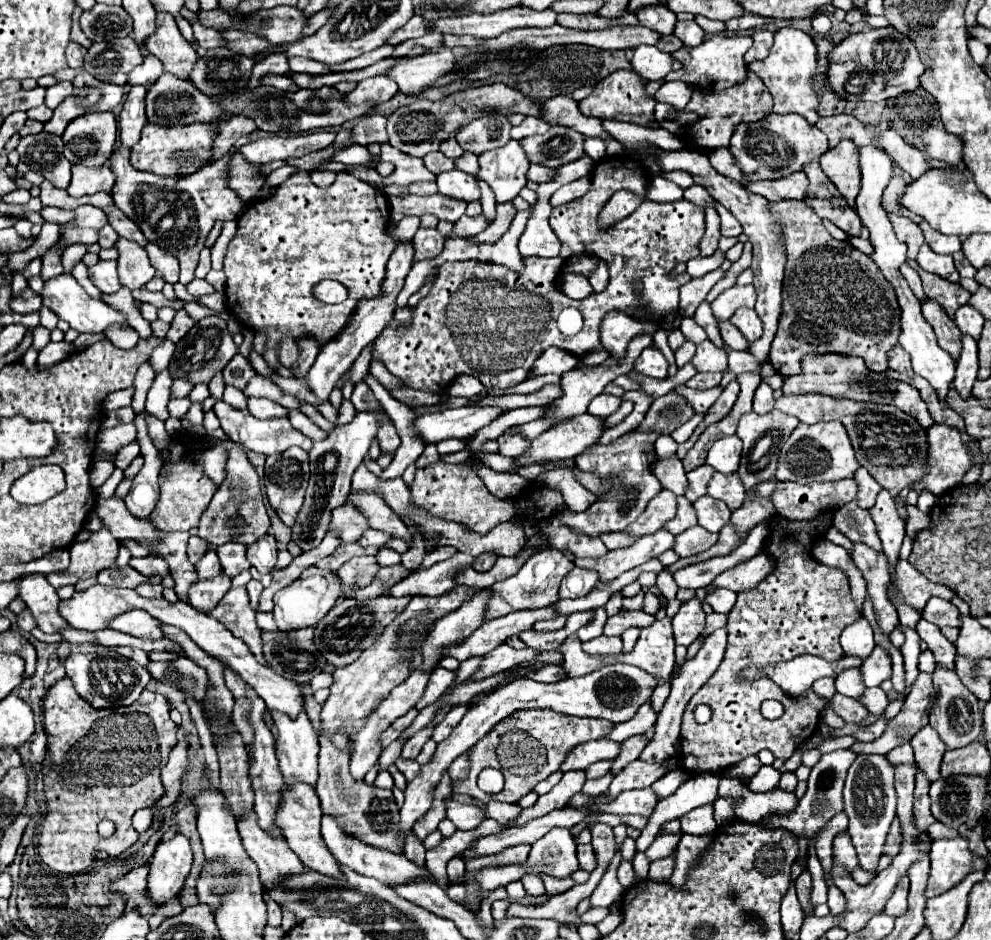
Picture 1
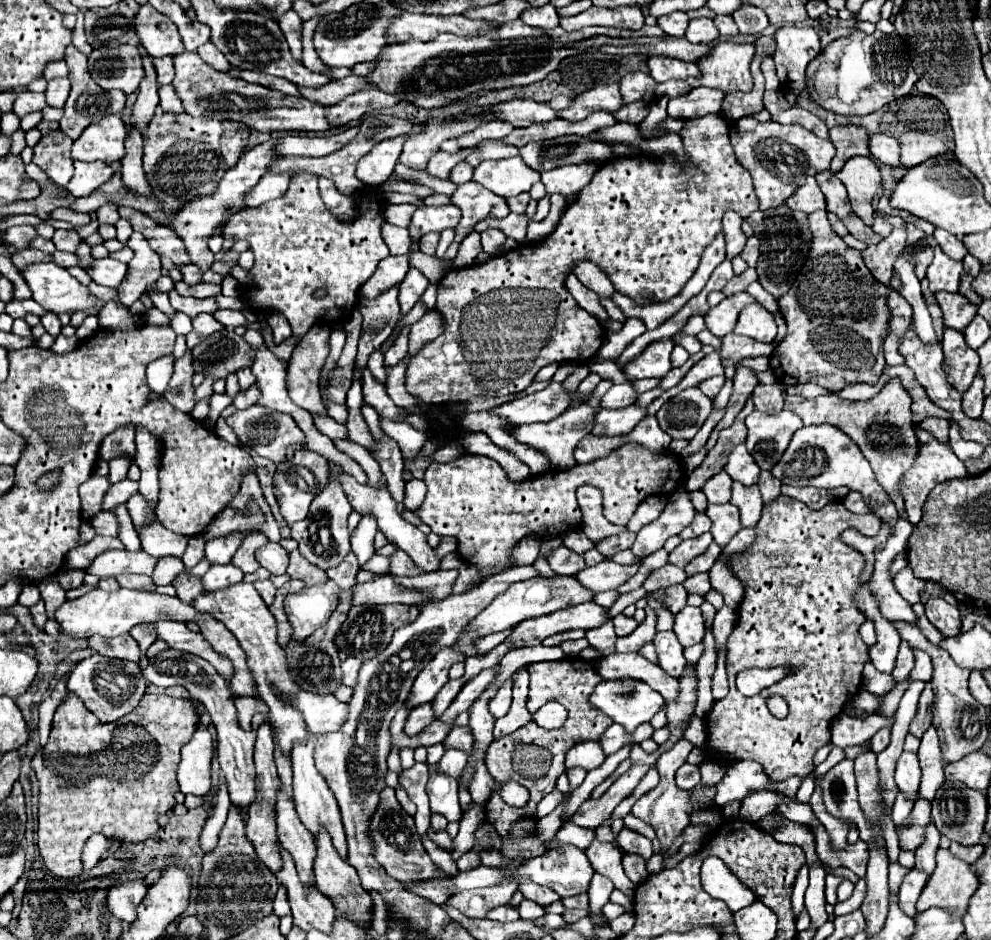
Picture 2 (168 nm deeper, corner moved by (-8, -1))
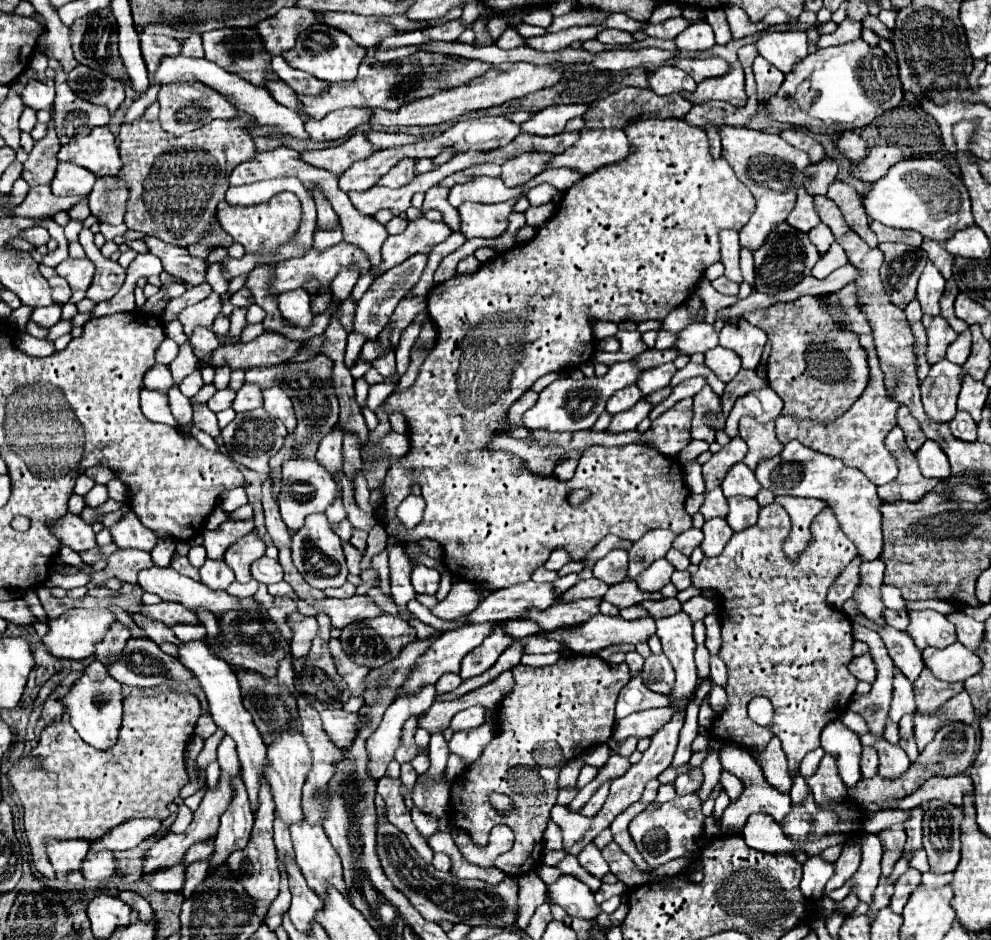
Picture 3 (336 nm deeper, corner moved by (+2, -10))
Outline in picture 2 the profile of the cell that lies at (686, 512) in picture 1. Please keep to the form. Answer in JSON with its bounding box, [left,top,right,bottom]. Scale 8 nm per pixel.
[680,513,710,539]

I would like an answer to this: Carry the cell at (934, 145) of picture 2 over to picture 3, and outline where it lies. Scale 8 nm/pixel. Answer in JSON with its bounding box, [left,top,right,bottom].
[852,146,908,182]

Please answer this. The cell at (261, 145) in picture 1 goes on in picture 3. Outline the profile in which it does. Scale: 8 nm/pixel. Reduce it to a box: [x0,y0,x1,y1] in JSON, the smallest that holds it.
[300,132,376,174]

